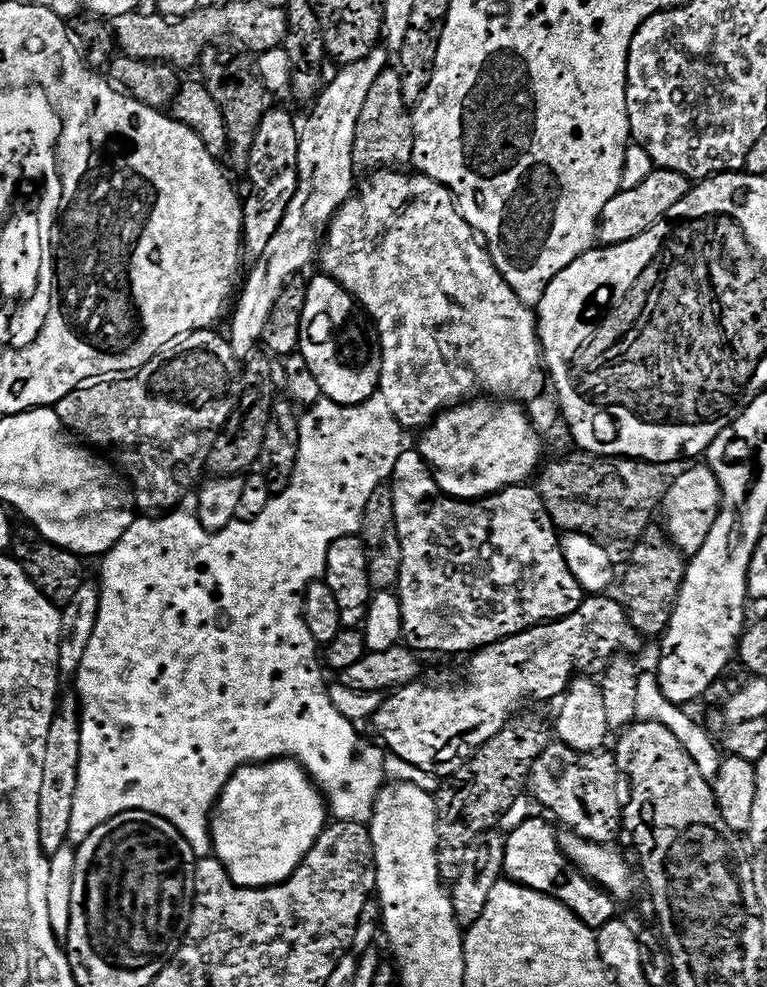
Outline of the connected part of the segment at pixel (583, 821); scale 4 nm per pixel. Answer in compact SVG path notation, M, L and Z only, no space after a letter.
M559 742L549 743L544 752L537 758L532 767L530 792L544 808L549 808L562 823L565 829L595 844L613 843L612 839L622 832L622 777L616 765L615 755L611 751L576 752L570 746Z

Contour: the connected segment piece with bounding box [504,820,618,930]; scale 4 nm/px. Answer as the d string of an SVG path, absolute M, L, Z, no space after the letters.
M524 820L506 836L506 858L504 876L517 884L555 896L575 914L586 926L594 930L606 926L617 919L618 901L600 885L589 880L575 864L569 860L560 847L560 836L544 820Z

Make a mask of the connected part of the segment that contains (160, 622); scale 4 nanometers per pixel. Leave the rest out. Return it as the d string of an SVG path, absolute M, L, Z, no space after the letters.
M379 394L371 396L364 404L356 404L353 408L344 408L341 404L335 404L332 400L320 399L317 404L311 405L307 409L308 413L303 413L300 416L300 445L298 446L298 462L296 463L296 472L292 476L292 480L286 486L286 490L282 490L279 494L273 495L272 500L266 506L266 510L262 510L262 514L258 514L258 518L252 521L236 520L231 524L227 524L220 532L209 532L208 529L202 526L202 522L195 514L196 510L196 496L189 494L184 497L182 505L183 510L173 510L167 514L157 515L155 518L138 518L130 526L130 530L126 530L126 534L122 534L122 538L114 547L99 561L101 572L100 580L98 579L98 587L100 590L100 609L98 610L98 622L94 626L94 634L90 637L90 646L86 646L86 655L82 658L82 666L79 672L74 677L76 683L75 691L78 693L80 701L80 733L82 734L82 758L78 766L78 794L74 794L74 814L70 814L70 832L69 839L73 845L79 846L87 836L94 830L98 830L98 826L102 826L102 822L106 822L110 818L114 818L123 812L130 810L142 810L149 812L155 816L166 818L166 822L170 822L180 833L182 838L186 838L186 842L190 842L190 846L194 850L197 858L208 858L213 855L212 851L212 834L210 825L212 823L212 812L216 808L216 803L220 800L222 790L226 786L226 782L230 782L230 778L245 764L262 764L270 760L290 759L296 761L304 767L304 771L312 777L317 788L324 793L326 803L330 809L331 815L336 820L353 820L355 824L367 825L372 819L372 810L377 794L380 793L381 788L386 783L384 775L384 762L386 759L386 752L379 743L371 744L368 740L363 740L360 737L360 732L355 723L347 720L340 711L338 706L334 706L334 702L330 700L328 689L330 687L329 681L324 681L325 669L322 667L322 656L318 653L318 645L314 642L314 638L310 634L309 628L306 626L306 618L304 617L304 591L312 585L313 580L319 580L324 575L326 570L326 554L330 550L330 546L338 538L346 538L347 536L355 536L359 533L362 526L362 518L366 510L366 502L370 502L370 494L374 494L374 490L381 487L385 482L391 481L392 471L394 470L394 462L398 462L398 458L406 451L406 444L403 444L404 436L406 436L405 429L400 427L400 424L394 418L394 414L390 414L390 406L386 406L386 398L382 398Z

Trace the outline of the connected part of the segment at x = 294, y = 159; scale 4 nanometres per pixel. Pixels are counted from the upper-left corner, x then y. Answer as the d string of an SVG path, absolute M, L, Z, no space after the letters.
M273 106L262 118L262 126L258 126L258 134L254 134L254 150L250 150L250 158L246 175L252 183L252 193L246 196L244 206L244 242L242 252L249 261L255 262L266 251L270 238L282 226L282 218L286 218L286 206L290 206L290 198L294 198L298 186L298 142L300 141L300 129L297 121L292 121L292 116L286 109Z

